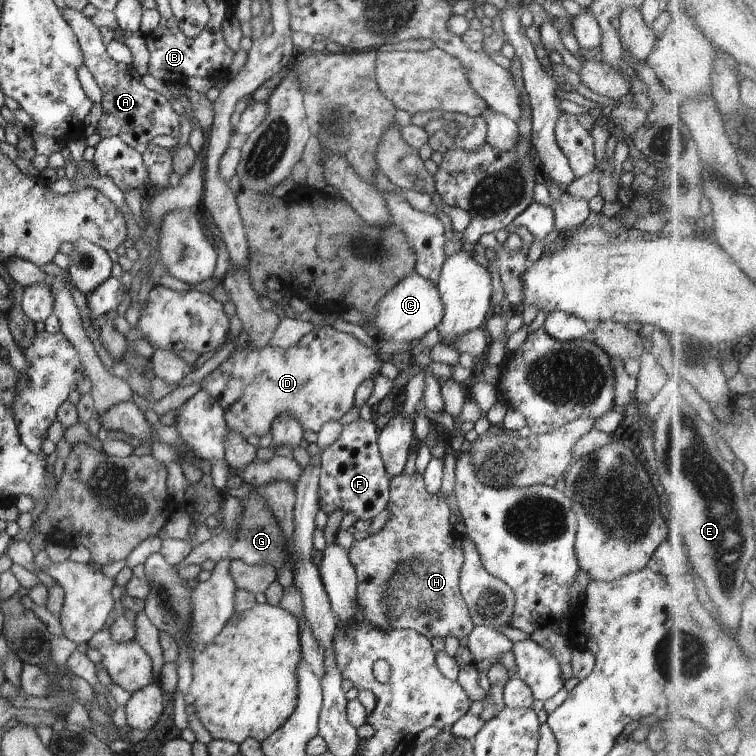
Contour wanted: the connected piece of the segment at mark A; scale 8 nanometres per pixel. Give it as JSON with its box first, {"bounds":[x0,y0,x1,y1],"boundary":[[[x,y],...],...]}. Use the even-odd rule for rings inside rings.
{"bounds":[60,8,180,149],"boundary":[[[72,8],[60,10],[68,26],[76,35],[82,54],[84,56],[84,66],[88,68],[90,74],[94,76],[96,84],[102,91],[101,105],[102,115],[97,125],[96,132],[101,138],[118,136],[124,144],[130,148],[141,149],[148,145],[154,136],[167,135],[179,136],[180,115],[174,112],[170,101],[163,94],[148,90],[141,81],[141,74],[132,65],[116,62],[108,56],[106,44],[102,40],[100,29],[84,16],[82,11]]]}

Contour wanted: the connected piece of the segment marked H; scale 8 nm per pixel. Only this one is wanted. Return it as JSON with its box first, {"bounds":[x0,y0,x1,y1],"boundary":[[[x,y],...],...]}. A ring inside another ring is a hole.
{"bounds":[347,471,474,640],"boundary":[[[415,471],[412,476],[402,473],[391,478],[387,509],[392,513],[384,528],[365,539],[354,540],[347,550],[358,579],[358,604],[366,620],[376,628],[415,630],[431,639],[455,636],[460,640],[468,636],[474,624],[459,589],[459,576],[464,564],[463,538],[450,524],[452,511],[447,500],[430,494],[422,475]]]}

